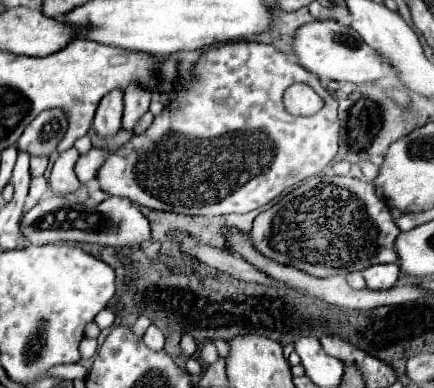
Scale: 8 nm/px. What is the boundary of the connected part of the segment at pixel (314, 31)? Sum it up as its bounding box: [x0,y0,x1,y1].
[292,19,392,83]

